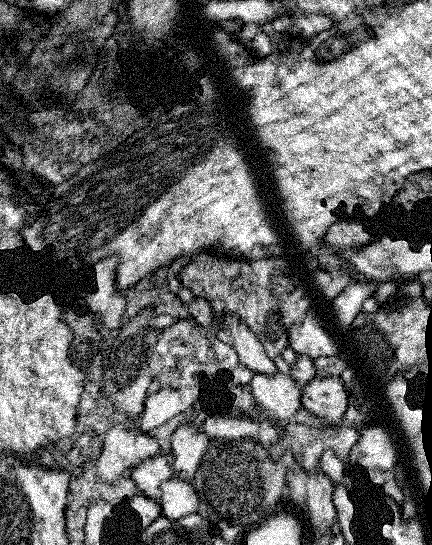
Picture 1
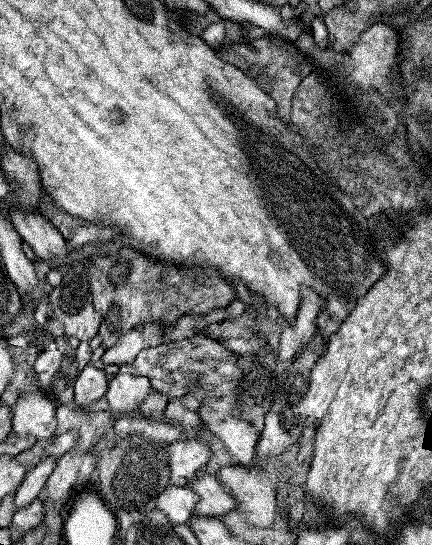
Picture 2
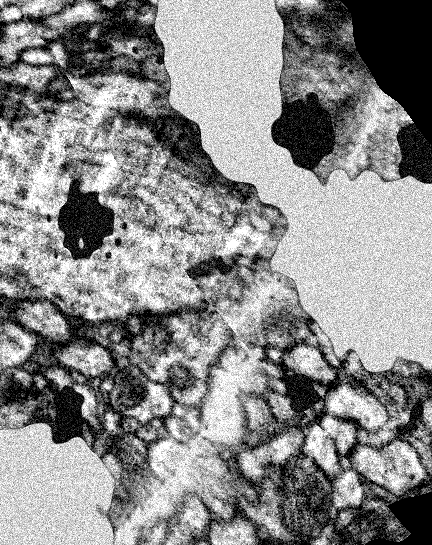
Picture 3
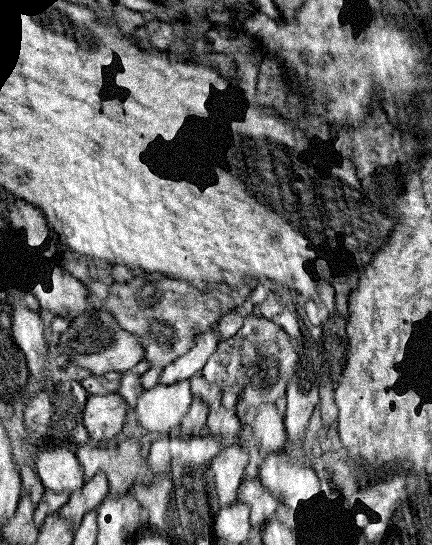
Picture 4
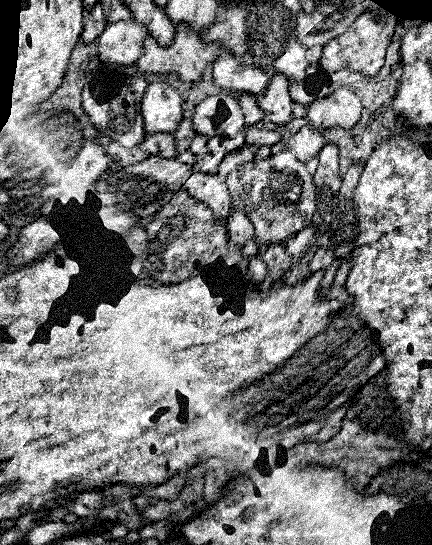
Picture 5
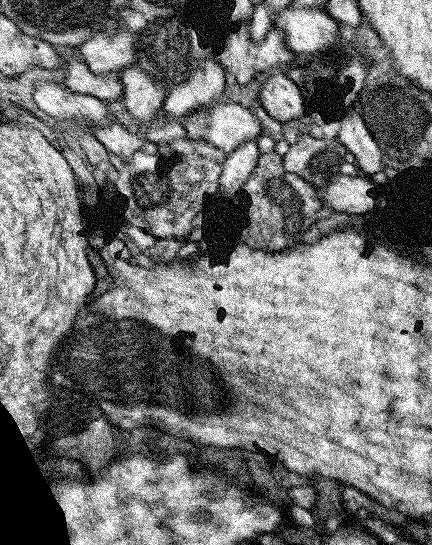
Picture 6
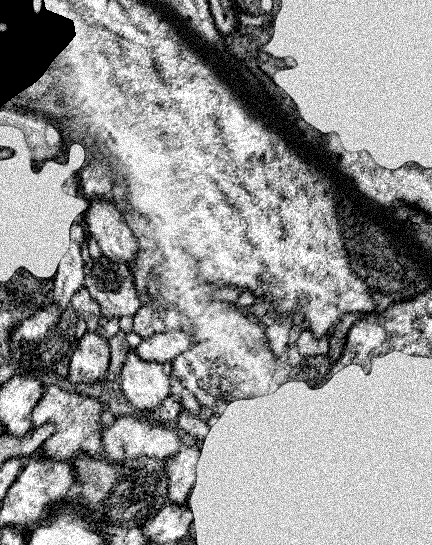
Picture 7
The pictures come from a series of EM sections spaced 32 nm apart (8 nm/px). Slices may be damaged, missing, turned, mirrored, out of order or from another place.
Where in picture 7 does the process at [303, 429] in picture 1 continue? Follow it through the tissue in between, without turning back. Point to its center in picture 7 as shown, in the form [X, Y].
[76, 422]

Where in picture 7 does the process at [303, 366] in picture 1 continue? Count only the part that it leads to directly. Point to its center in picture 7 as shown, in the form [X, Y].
[120, 349]

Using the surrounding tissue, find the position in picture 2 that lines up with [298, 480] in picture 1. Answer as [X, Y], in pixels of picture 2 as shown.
[89, 459]

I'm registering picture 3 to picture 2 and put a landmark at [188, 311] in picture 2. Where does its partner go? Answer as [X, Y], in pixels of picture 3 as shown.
[218, 294]

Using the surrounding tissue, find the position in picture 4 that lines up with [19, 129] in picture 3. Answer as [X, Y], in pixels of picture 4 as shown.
[86, 62]

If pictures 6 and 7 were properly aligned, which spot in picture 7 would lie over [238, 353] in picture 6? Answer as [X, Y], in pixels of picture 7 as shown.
[297, 176]

